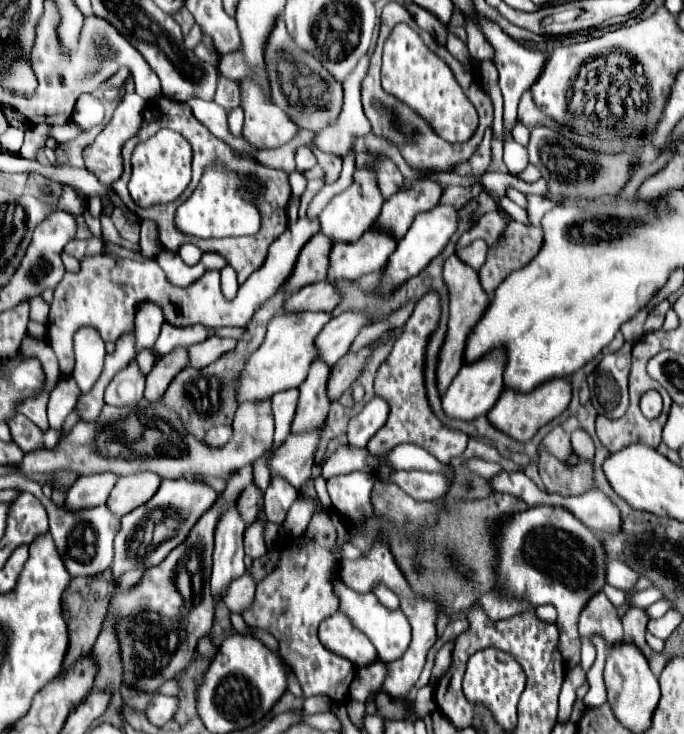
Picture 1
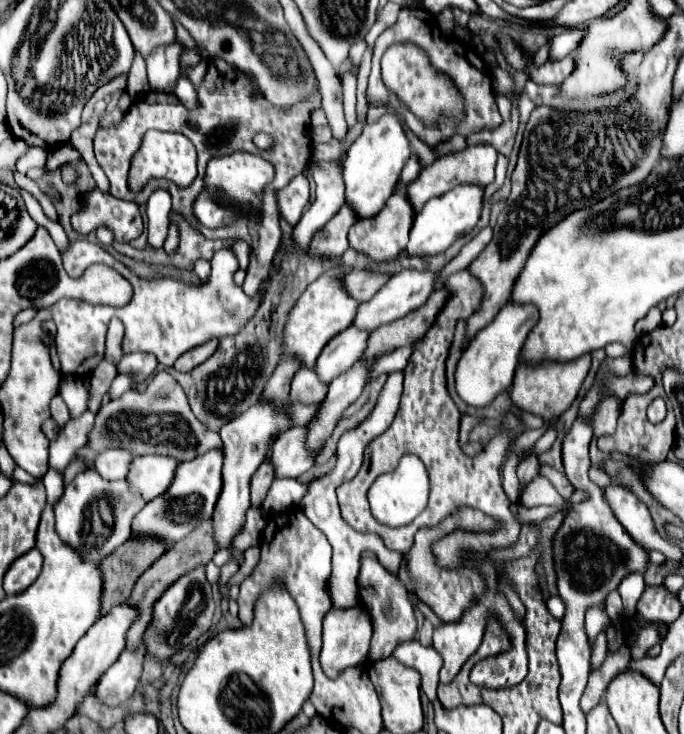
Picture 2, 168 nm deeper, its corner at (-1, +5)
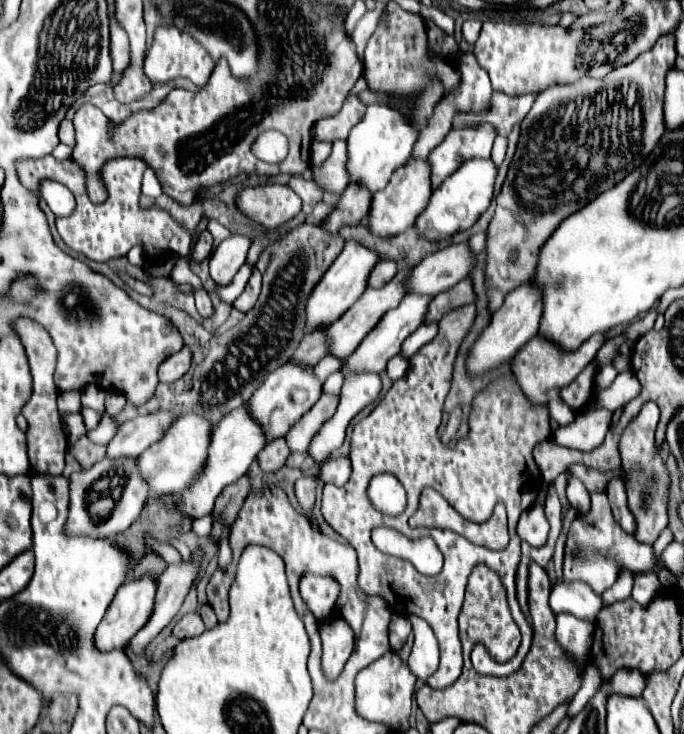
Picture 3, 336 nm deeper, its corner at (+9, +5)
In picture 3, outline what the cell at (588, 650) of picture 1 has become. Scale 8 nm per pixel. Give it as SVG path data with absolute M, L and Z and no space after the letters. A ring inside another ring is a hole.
M560 581L552 587L550 607L555 614L572 613L580 619L596 621L600 605L600 597L582 581Z

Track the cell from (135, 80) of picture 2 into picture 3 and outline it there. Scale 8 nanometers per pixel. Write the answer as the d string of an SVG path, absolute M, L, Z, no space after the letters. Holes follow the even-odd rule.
M110 17L110 57L112 57L112 69L124 71L130 63L130 45L126 31L118 25L114 17Z

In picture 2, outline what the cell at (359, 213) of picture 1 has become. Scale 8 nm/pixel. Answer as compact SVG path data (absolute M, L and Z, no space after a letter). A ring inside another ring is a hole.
M386 113L374 125L364 127L362 135L350 145L348 157L344 161L346 203L352 205L356 219L374 217L384 207L388 197L394 193L400 171L410 155L410 143L396 113Z

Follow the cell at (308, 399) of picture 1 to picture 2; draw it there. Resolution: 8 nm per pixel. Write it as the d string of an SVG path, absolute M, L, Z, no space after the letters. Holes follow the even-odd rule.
M348 327L346 331L330 339L328 345L322 349L314 367L318 379L328 385L334 377L350 369L360 359L366 339L368 339L368 331L360 331L356 327Z

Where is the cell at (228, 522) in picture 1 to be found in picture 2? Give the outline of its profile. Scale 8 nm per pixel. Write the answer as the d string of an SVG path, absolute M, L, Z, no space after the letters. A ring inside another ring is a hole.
M258 401L248 411L244 411L240 417L228 421L220 429L220 437L224 441L224 467L222 467L222 493L218 497L212 523L214 523L214 537L218 549L230 549L234 545L234 539L242 533L246 523L246 511L250 509L250 491L248 483L258 465L264 461L266 445L270 437L278 431L288 429L288 419L284 409L276 411L268 401Z

